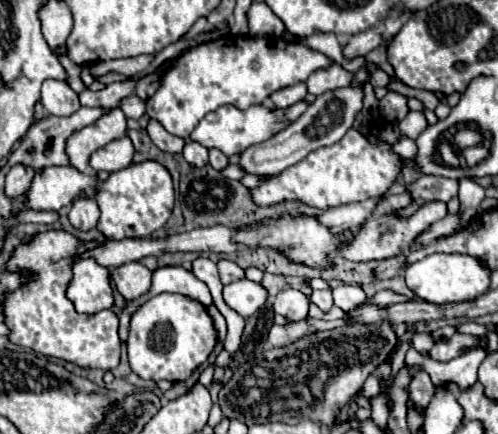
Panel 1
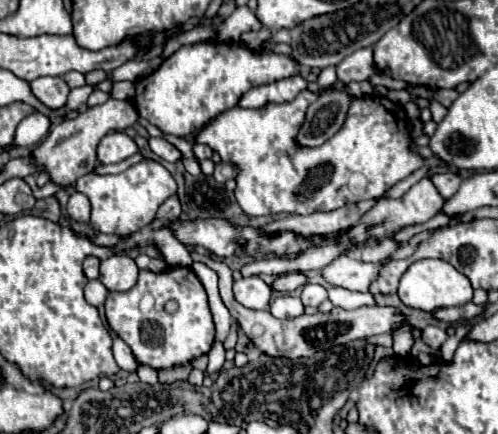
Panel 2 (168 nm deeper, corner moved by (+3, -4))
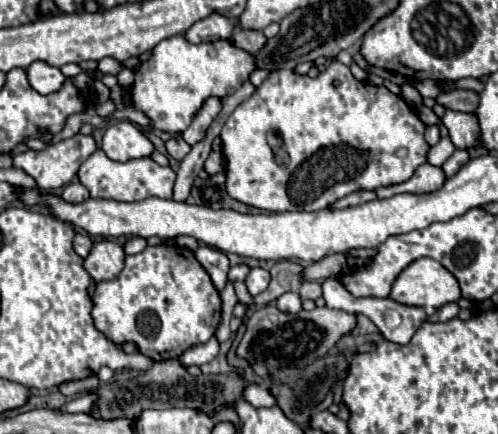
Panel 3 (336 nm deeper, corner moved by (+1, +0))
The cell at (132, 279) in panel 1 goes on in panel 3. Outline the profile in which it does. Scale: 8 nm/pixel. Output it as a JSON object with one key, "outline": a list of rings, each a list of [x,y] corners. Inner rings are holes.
{"outline":[[[101,240],[93,242],[91,252],[87,254],[87,258],[83,258],[83,268],[95,282],[101,282],[113,280],[123,270],[123,262],[125,262],[123,248],[117,242]]]}

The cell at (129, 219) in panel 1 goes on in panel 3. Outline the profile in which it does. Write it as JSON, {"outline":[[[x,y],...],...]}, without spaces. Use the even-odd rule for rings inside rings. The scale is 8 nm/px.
{"outline":[[[97,148],[79,168],[79,182],[89,190],[91,198],[113,198],[121,202],[139,202],[149,196],[157,198],[171,198],[173,196],[173,184],[175,184],[175,172],[171,168],[163,168],[151,158],[139,158],[129,162],[113,162],[107,158],[107,154]]]}

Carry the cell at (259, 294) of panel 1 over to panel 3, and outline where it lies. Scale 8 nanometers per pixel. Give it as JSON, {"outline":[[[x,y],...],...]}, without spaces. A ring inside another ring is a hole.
{"outline":[[[251,268],[245,284],[247,284],[251,296],[257,296],[257,294],[261,294],[263,290],[267,290],[269,280],[271,280],[269,270],[265,270],[265,268]]]}

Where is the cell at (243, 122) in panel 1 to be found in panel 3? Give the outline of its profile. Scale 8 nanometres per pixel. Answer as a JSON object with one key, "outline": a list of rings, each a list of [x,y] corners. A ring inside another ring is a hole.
{"outline":[[[331,60],[327,70],[317,78],[301,76],[295,70],[275,70],[251,98],[237,106],[221,130],[227,176],[225,188],[231,198],[267,212],[323,210],[355,190],[377,190],[379,186],[409,180],[413,172],[427,162],[431,146],[425,140],[425,128],[401,96],[389,92],[385,86],[357,80],[349,66],[337,60]],[[271,130],[281,134],[281,162],[267,142]]]}

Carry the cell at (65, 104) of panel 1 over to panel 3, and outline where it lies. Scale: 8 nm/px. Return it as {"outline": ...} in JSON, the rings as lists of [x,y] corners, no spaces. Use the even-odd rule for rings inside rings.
{"outline":[[[37,60],[35,64],[31,64],[31,68],[25,70],[31,88],[35,88],[39,94],[51,94],[57,92],[61,88],[61,84],[65,82],[65,76],[61,74],[59,68],[43,64],[41,60]]]}

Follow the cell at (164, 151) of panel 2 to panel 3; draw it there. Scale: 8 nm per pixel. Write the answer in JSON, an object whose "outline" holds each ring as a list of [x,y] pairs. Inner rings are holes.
{"outline":[[[171,138],[171,140],[167,140],[165,146],[167,146],[169,156],[173,156],[175,160],[183,160],[191,150],[191,146],[183,138]]]}

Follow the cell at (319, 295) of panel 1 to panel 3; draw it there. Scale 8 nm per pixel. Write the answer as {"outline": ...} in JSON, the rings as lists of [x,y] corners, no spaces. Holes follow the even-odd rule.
{"outline":[[[303,282],[299,288],[299,296],[309,298],[309,300],[317,300],[321,296],[321,284],[319,282]]]}

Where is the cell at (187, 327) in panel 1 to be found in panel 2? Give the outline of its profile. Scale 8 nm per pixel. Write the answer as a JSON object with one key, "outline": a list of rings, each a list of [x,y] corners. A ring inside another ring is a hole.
{"outline":[[[171,268],[163,274],[153,274],[153,272],[141,270],[137,284],[129,292],[109,292],[107,294],[105,318],[107,318],[107,324],[133,350],[133,356],[135,356],[137,364],[151,366],[153,370],[163,370],[163,368],[173,368],[173,366],[183,366],[183,364],[193,362],[195,358],[199,358],[199,356],[203,356],[211,350],[213,338],[215,338],[215,326],[213,326],[211,312],[209,312],[209,306],[207,306],[205,288],[191,268]],[[169,300],[177,302],[175,312],[165,310],[165,304]]]}

